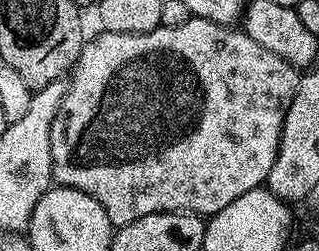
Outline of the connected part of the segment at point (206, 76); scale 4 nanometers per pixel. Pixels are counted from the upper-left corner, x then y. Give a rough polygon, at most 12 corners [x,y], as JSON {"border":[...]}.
{"border":[[241,28],[83,44],[53,180],[111,226],[272,171],[299,70]]}

